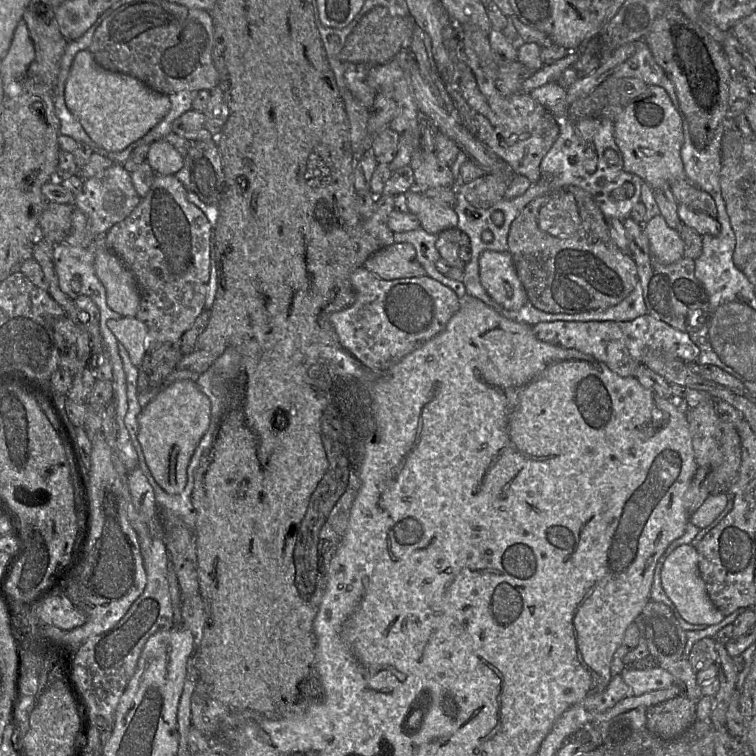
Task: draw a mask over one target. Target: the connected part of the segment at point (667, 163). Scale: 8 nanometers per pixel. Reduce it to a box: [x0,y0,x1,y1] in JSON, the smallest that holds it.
[614,85,688,190]

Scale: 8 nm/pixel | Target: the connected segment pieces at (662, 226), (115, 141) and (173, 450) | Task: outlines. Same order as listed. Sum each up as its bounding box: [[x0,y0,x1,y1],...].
[[642,214,684,265],[65,49,171,152],[137,380,211,495]]

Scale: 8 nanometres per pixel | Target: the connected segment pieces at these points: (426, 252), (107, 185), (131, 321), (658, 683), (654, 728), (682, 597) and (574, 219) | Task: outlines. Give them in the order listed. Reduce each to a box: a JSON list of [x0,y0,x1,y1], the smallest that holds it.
[[393,227,465,296],[73,163,141,238],[106,317,147,367],[620,666,675,696],[646,695,696,740],[661,544,725,626],[539,191,580,237]]

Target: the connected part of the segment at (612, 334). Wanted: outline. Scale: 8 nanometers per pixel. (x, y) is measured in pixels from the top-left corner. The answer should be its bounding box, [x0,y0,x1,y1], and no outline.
[532,313,700,377]

